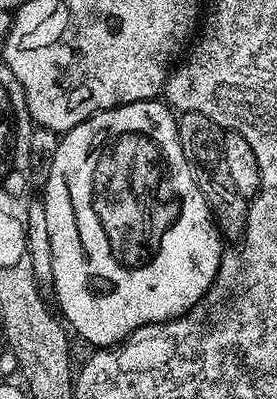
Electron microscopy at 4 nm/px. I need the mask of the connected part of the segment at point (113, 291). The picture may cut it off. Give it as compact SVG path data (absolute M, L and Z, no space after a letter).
M161 99L136 101L130 105L119 105L115 109L102 109L76 125L74 129L70 129L58 141L61 142L49 161L49 176L44 182L46 185L43 200L47 211L47 235L51 239L52 292L57 293L55 305L60 316L67 322L68 328L74 334L77 332L83 340L90 341L93 347L108 347L126 340L139 327L161 321L174 321L176 317L182 317L195 303L199 303L199 299L211 287L221 262L223 238L217 222L213 220L213 212L209 209L203 191L199 191L195 183L193 172L187 163L187 155L183 155L174 110Z

